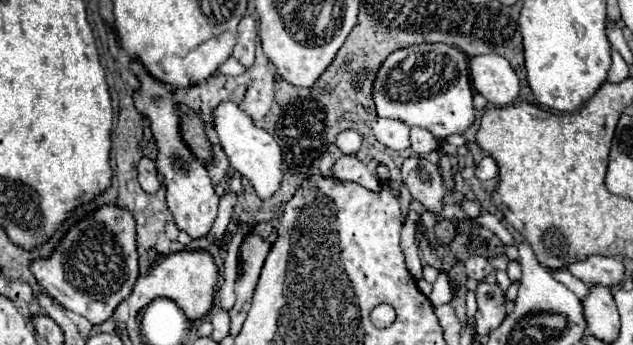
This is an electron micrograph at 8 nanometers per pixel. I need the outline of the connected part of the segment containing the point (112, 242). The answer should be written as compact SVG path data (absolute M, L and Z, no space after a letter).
M104 205L72 227L52 257L34 261L32 273L36 281L40 281L40 287L64 309L86 317L94 325L104 323L112 317L118 303L128 297L138 279L136 229L132 213Z

